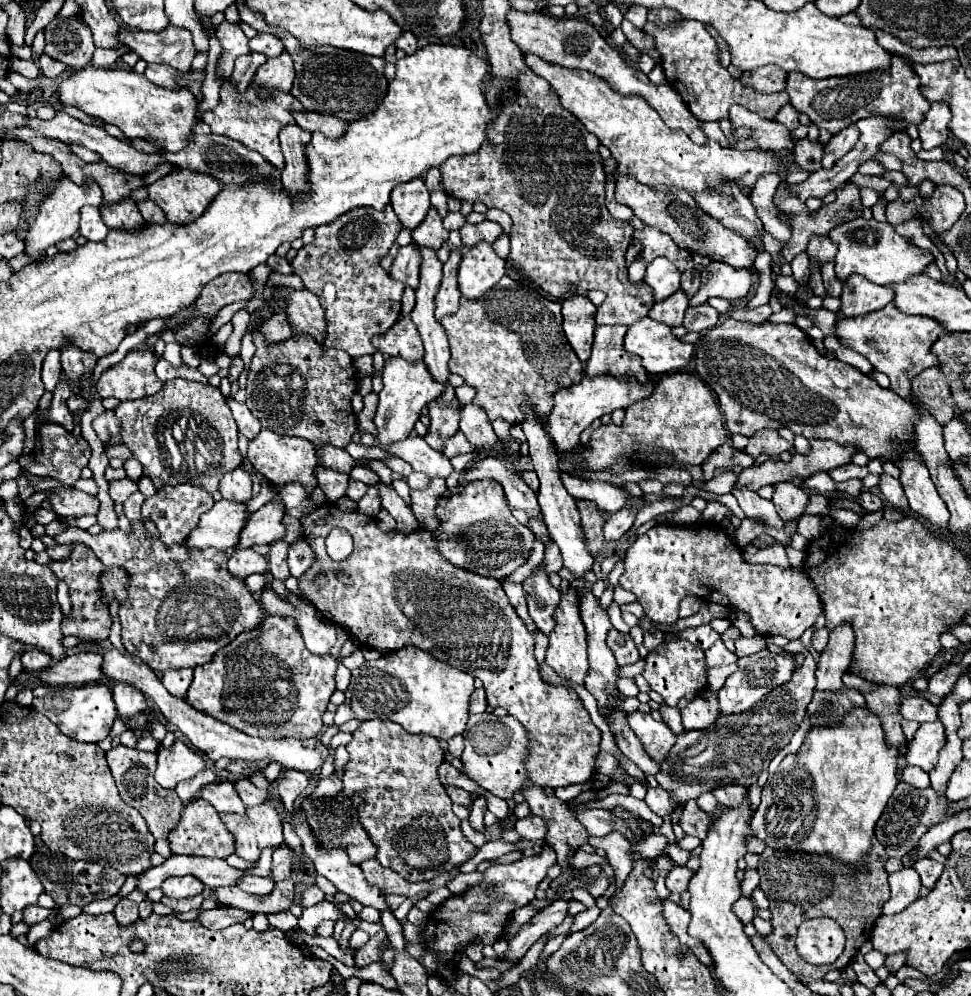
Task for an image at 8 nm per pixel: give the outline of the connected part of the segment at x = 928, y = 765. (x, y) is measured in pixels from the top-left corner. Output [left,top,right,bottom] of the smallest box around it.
[906,721,944,771]

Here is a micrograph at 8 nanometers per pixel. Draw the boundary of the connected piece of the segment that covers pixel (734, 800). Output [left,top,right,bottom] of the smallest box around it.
[712,785,748,807]

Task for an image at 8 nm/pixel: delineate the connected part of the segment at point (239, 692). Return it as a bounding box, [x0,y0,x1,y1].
[186,617,336,739]

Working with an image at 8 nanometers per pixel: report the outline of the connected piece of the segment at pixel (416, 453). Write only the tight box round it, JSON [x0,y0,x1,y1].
[386,435,454,477]

